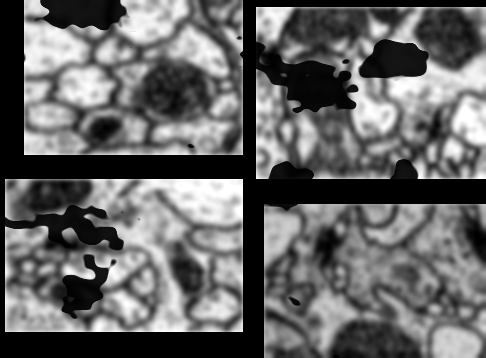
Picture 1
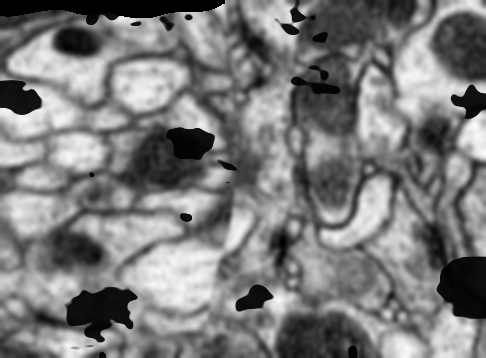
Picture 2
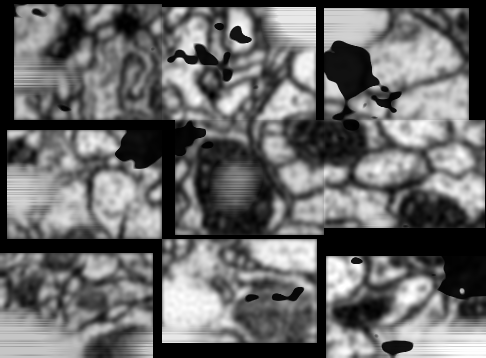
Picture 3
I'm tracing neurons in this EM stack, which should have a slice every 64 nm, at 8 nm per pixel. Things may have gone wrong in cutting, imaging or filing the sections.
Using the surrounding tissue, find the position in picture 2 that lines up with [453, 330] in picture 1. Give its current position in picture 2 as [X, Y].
[402, 334]

